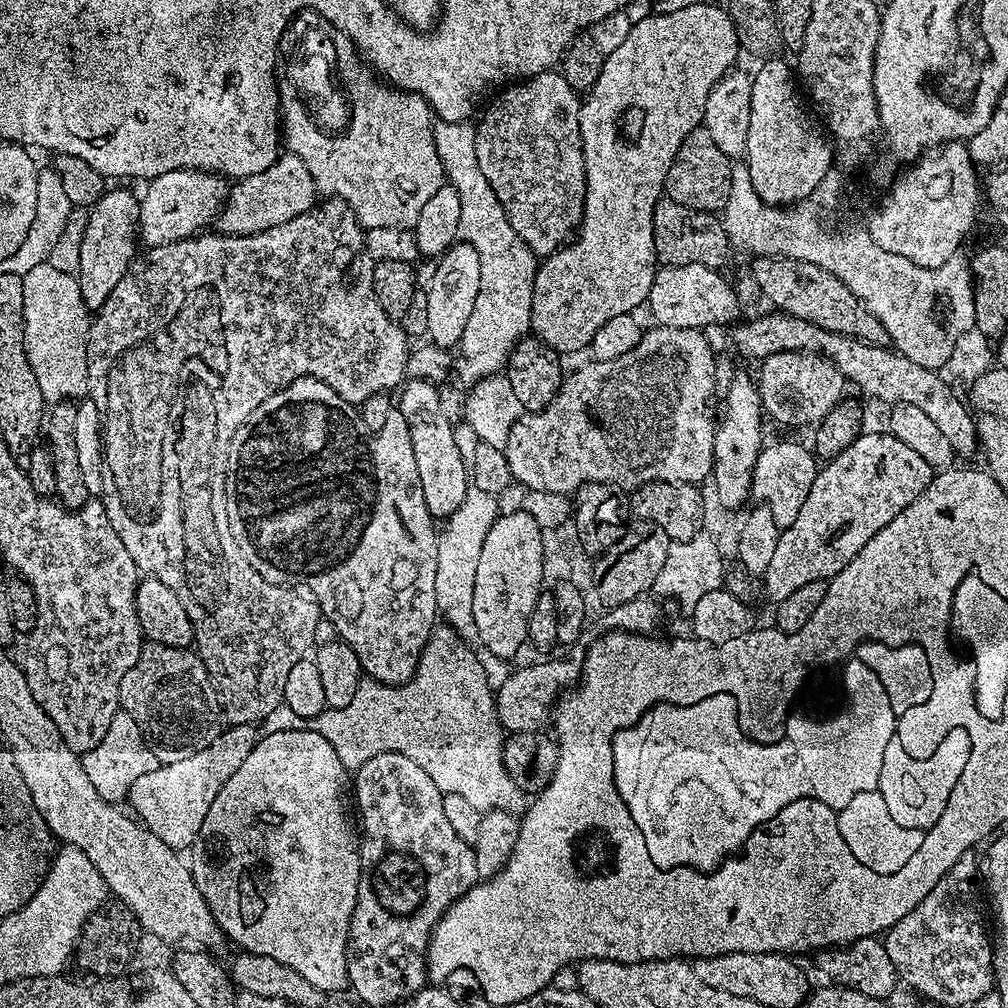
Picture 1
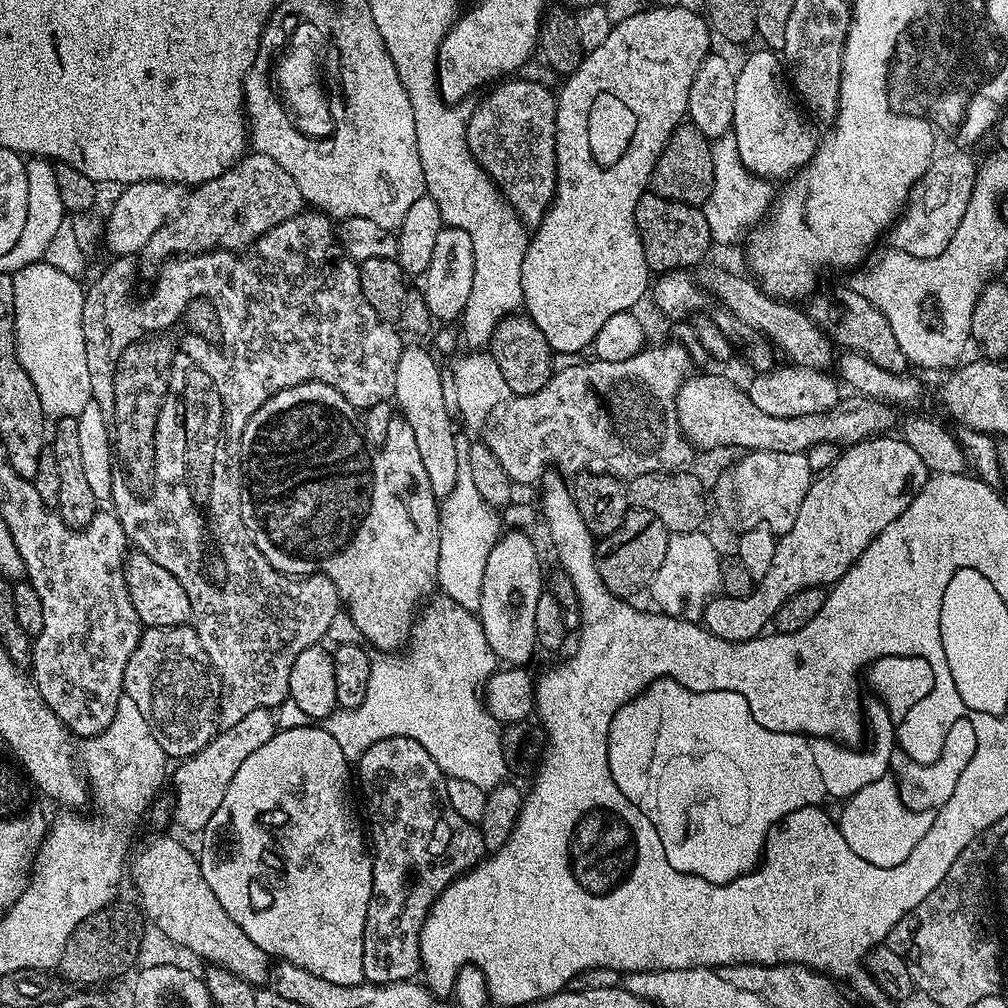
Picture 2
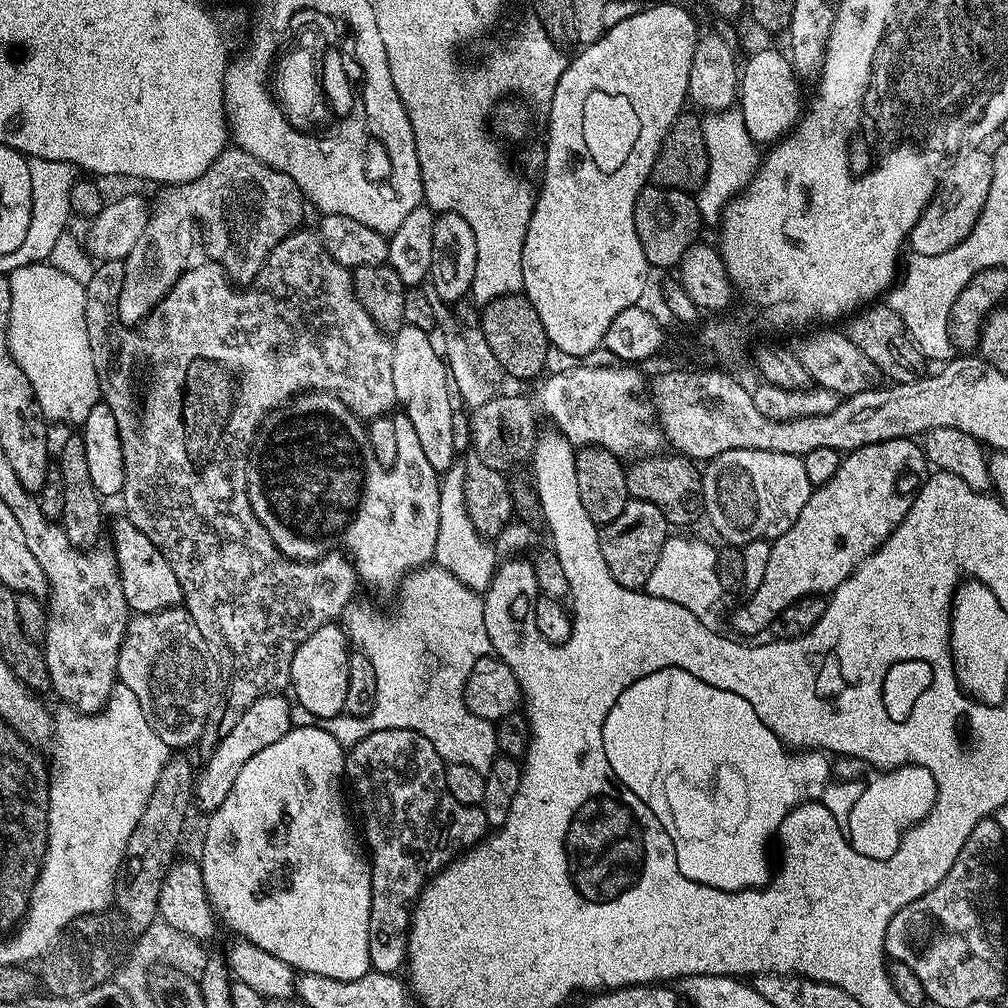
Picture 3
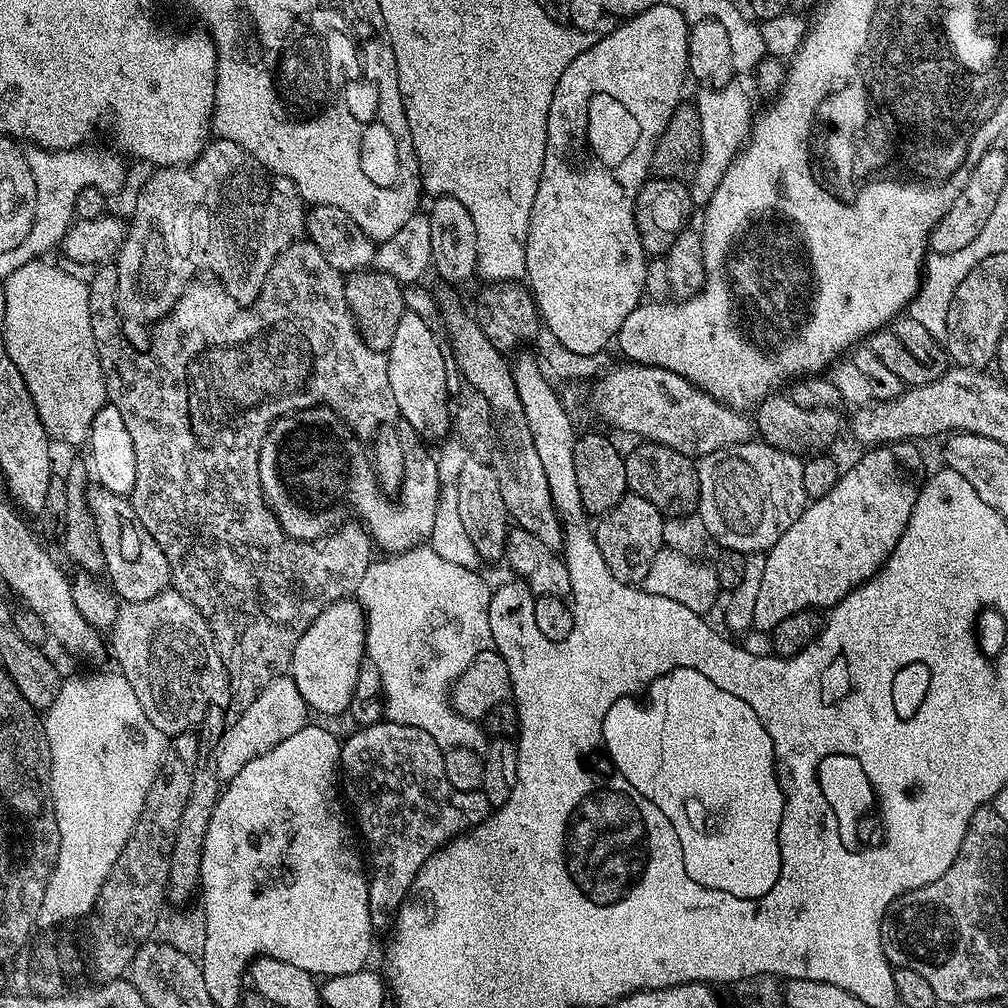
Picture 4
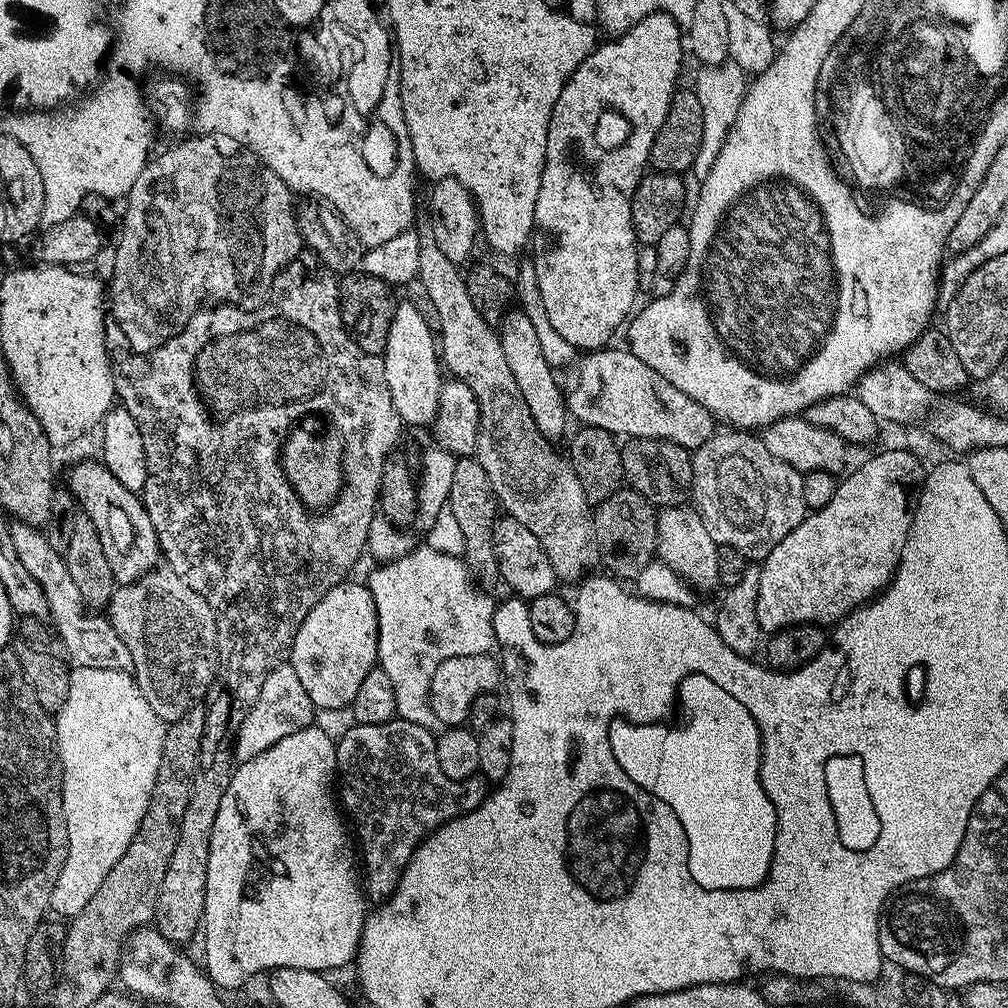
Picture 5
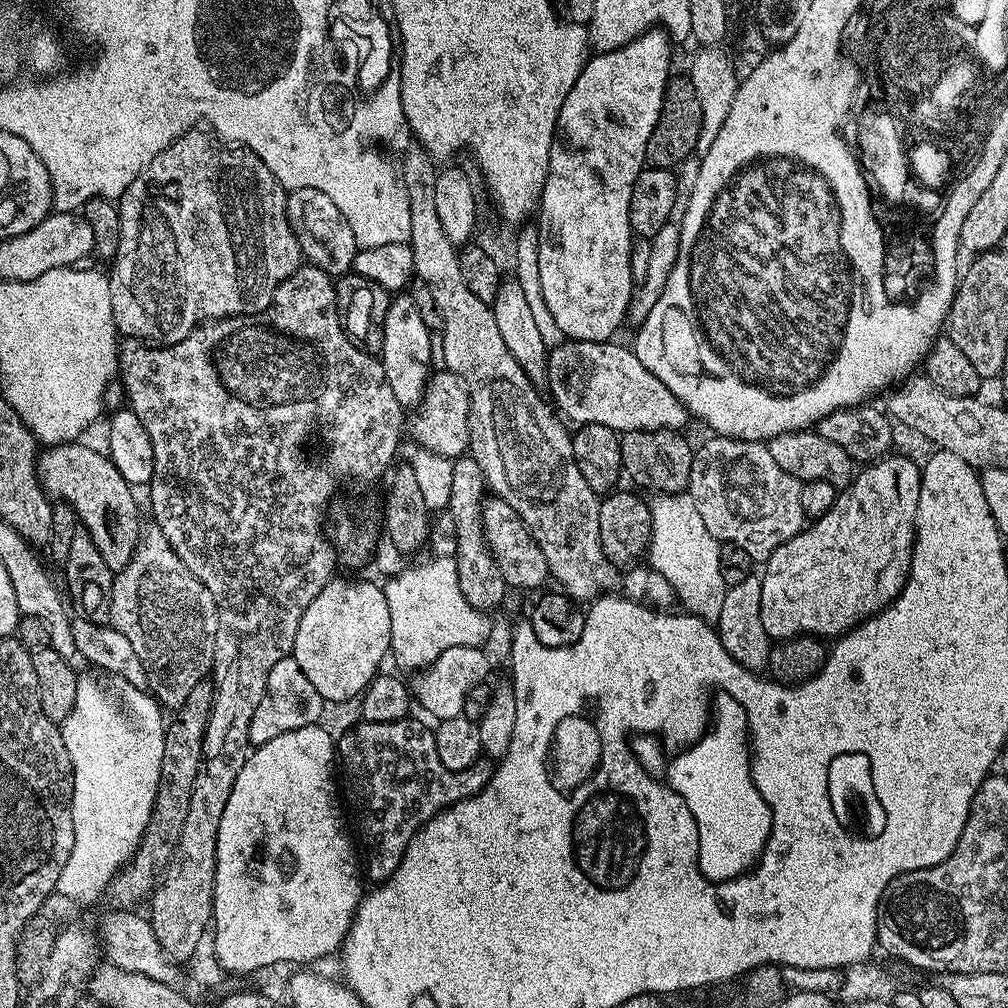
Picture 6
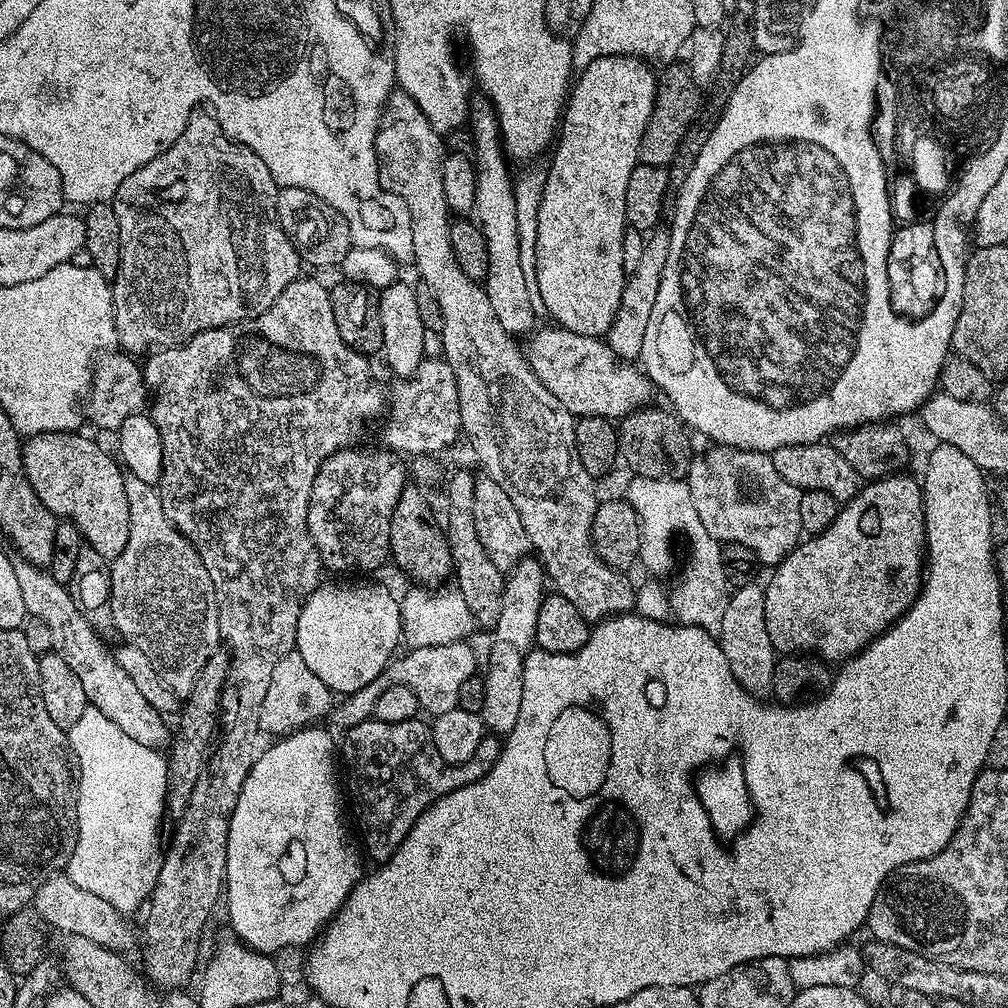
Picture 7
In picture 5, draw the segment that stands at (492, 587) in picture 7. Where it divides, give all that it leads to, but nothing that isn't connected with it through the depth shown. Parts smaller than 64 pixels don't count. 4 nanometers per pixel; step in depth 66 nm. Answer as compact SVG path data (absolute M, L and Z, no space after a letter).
M475 458L457 459L447 508L454 514L462 530L462 538L466 538L466 550L462 559L467 564L468 571L481 585L497 583L500 580L500 567L494 546L494 526L498 519L498 501L494 494L494 486L490 486L490 478L486 470L482 470L479 460Z

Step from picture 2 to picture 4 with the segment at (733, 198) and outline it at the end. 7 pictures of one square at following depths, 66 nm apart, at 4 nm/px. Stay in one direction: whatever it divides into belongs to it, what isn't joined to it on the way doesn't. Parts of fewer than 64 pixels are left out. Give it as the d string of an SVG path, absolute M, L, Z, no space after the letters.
M733 82L721 88L701 91L701 96L694 100L698 118L702 118L702 162L690 181L692 203L703 206L710 202L712 192L718 188L718 182L726 174L741 148L748 143L748 133L752 129L754 111L748 92L739 82Z

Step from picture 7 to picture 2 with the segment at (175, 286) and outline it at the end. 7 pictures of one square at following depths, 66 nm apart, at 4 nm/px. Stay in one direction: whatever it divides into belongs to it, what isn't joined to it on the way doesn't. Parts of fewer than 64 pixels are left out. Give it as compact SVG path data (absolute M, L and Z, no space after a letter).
M258 151L241 156L231 168L218 174L218 178L195 185L189 192L192 193L187 193L180 215L174 217L169 224L163 224L154 234L154 238L150 238L150 242L146 242L144 249L138 253L139 263L143 267L145 264L152 270L159 269L181 254L195 254L205 250L247 249L274 226L298 215L306 204L304 195L298 190L298 182L294 182L294 178L290 178L290 174L286 174L286 170L282 170L282 166L274 162L274 158Z

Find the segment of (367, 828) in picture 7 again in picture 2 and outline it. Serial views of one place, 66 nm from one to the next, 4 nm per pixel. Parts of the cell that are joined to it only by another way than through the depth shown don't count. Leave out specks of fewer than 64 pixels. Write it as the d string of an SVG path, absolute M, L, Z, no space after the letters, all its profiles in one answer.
M386 738L382 742L374 742L374 746L360 756L358 767L360 788L364 791L368 820L372 823L370 840L374 845L371 853L372 897L364 927L364 978L369 984L397 984L403 980L411 981L415 977L412 975L421 971L420 931L432 911L432 904L452 881L485 859L486 849L479 827L466 822L466 818L450 806L446 798L444 771L422 746L418 746L418 742L410 738Z

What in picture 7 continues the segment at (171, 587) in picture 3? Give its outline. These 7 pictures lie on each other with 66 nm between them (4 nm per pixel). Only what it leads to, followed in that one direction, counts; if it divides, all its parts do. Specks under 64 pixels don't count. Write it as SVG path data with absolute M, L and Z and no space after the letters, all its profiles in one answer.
M79 431L43 432L27 437L22 444L26 478L46 510L50 510L61 521L73 524L83 536L85 545L98 550L102 558L111 562L122 554L122 550L126 550L126 538L130 538L130 506L126 502L125 473L114 459L113 453L111 456L90 437L80 435Z

